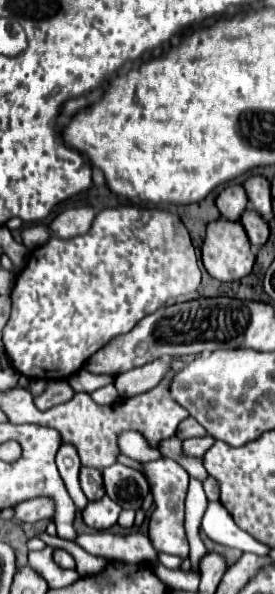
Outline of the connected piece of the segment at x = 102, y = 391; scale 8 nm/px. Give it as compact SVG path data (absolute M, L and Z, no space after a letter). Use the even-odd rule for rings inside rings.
M106 385L106 387L96 389L90 397L92 397L96 403L100 403L100 405L110 405L110 403L118 397L118 391L116 391L114 385Z

